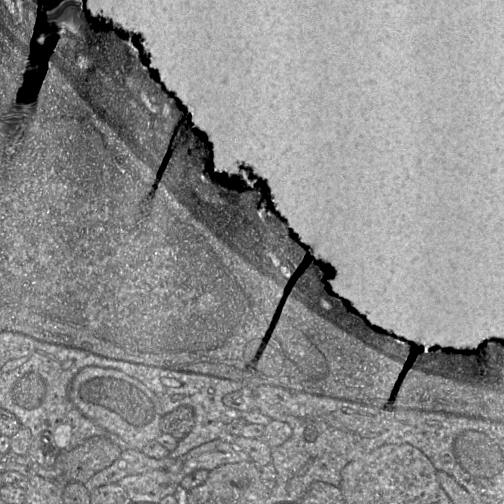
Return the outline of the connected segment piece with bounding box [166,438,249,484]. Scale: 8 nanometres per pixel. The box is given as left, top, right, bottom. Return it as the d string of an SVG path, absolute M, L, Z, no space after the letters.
M219 438L202 444L177 458L166 471L171 475L173 482L180 484L185 476L197 470L211 471L225 464L247 460L249 460L248 456L235 448L230 443L230 439Z

